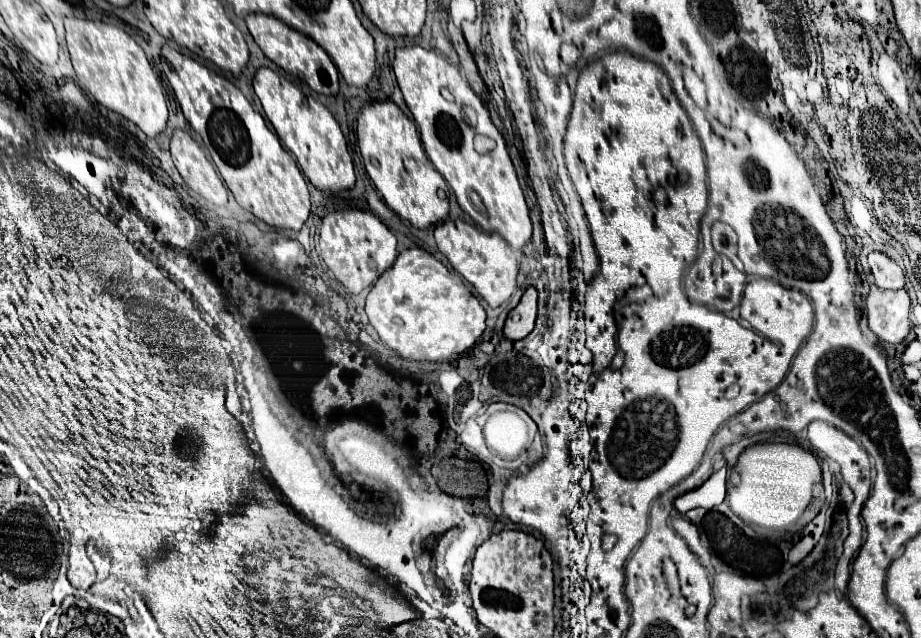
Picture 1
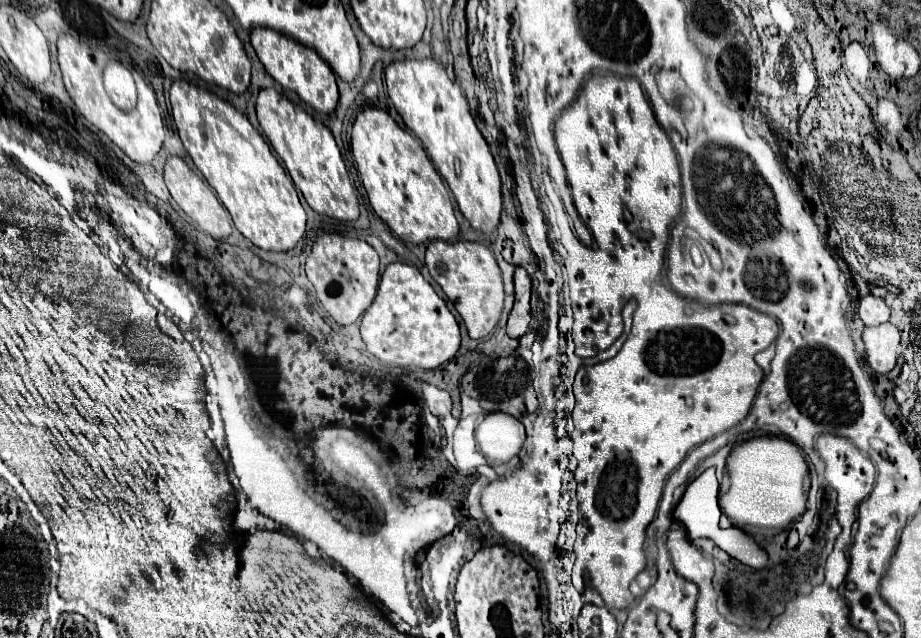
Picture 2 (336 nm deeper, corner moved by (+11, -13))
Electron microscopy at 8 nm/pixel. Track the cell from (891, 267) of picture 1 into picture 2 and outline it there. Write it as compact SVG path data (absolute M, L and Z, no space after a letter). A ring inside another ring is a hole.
M865 296L861 300L861 306L859 306L859 316L861 320L865 322L865 326L877 326L881 322L887 322L889 320L889 306L885 304L883 298L877 298L877 296Z

